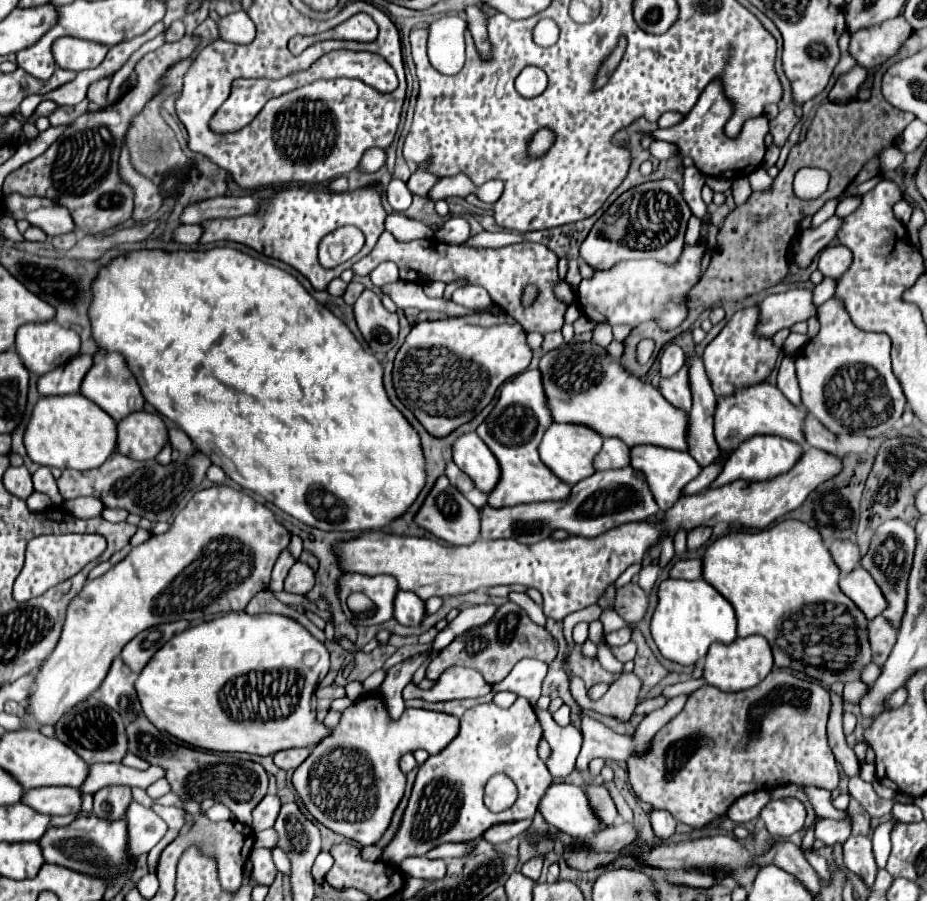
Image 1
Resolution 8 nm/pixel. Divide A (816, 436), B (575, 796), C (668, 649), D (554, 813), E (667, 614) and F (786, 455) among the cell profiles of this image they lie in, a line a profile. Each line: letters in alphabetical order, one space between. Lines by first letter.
A
B D
C E
F

